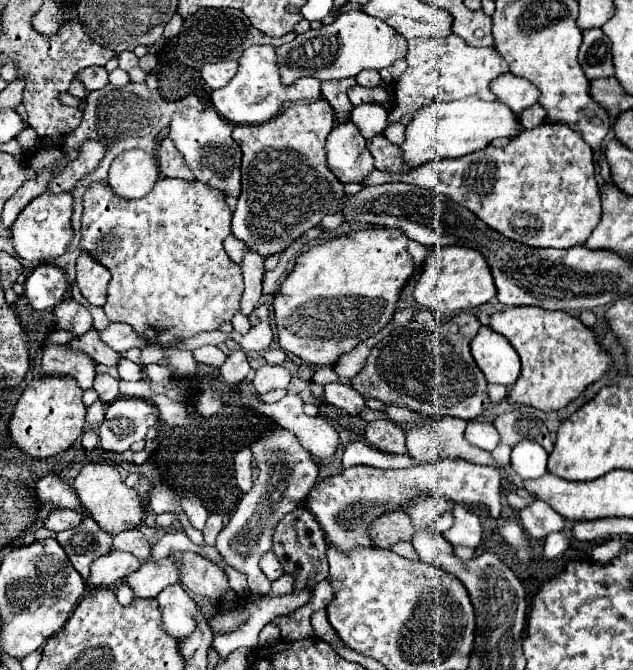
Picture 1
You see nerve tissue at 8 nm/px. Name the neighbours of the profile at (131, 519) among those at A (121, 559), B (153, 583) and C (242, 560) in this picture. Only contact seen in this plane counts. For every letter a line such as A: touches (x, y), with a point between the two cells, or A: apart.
A: apart
B: apart
C: apart

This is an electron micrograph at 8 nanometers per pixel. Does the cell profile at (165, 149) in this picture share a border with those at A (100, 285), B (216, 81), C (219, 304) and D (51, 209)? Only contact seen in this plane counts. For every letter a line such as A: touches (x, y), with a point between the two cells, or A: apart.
A: apart
B: apart
C: touches (178, 178)
D: apart

